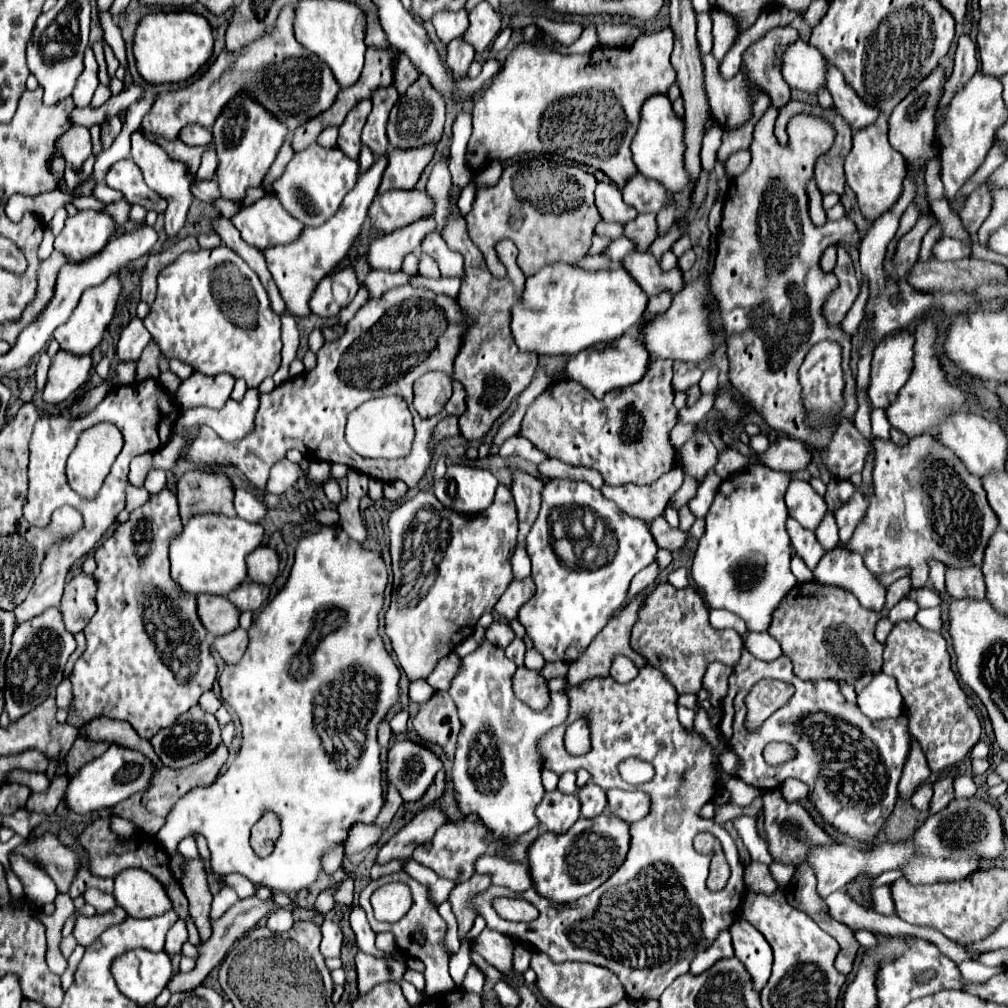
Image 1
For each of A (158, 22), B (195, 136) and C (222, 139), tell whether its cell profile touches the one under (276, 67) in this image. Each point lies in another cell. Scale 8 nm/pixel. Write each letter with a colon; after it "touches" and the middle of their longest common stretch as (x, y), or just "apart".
A: touches (200, 71)
B: touches (193, 124)
C: touches (254, 102)

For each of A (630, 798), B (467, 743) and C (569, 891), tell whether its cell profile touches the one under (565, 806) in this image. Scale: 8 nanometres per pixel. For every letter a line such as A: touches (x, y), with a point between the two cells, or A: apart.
A: apart
B: touches (536, 807)
C: touches (561, 832)

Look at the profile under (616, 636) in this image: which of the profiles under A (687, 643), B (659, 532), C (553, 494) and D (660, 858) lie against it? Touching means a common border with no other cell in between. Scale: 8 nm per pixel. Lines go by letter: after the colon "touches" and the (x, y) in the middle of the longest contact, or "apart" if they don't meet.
A: touches (632, 629)
B: apart
C: touches (597, 634)
D: touches (586, 679)

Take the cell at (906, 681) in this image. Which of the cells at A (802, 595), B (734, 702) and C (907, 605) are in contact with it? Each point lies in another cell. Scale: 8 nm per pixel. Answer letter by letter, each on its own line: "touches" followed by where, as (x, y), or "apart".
A: touches (882, 658)
B: touches (908, 727)
C: touches (904, 620)

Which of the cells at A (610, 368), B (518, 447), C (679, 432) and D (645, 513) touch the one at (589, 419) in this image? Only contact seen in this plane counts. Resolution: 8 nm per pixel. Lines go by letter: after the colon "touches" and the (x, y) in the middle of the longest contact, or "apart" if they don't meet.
A: touches (612, 389)
B: touches (534, 444)
C: touches (668, 437)
D: touches (639, 484)

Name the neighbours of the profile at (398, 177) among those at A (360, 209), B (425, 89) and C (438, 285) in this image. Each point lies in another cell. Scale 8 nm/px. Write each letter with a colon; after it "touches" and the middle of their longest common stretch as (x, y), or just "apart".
A: touches (382, 173)
B: touches (412, 148)
C: apart

